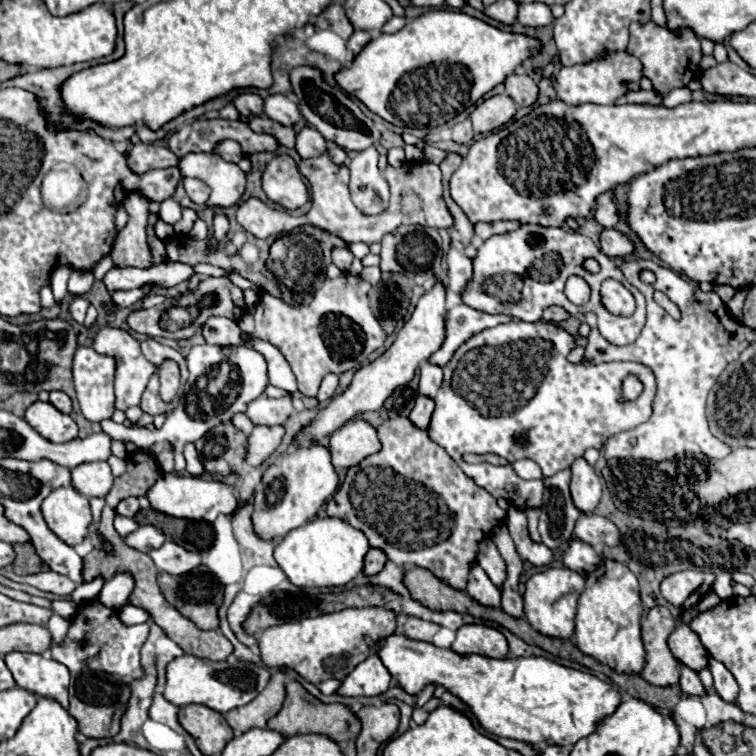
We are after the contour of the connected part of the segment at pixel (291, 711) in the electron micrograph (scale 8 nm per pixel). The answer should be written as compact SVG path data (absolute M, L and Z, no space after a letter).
M286 680L286 698L282 704L282 710L268 720L268 728L280 732L284 738L296 736L296 734L324 734L336 744L344 744L348 740L354 740L360 732L360 720L342 704L322 704L314 696L310 696L296 680Z

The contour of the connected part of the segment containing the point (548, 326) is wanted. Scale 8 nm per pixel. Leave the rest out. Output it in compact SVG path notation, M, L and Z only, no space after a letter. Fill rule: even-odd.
M510 320L508 324L498 324L496 328L488 328L472 340L466 340L452 356L452 360L444 366L444 382L434 398L434 412L428 426L428 436L436 444L440 444L448 456L462 468L462 472L476 482L476 486L484 488L494 498L504 498L510 506L526 510L526 508L540 508L542 506L542 492L544 492L544 478L554 476L556 472L570 468L572 460L580 458L588 448L602 450L608 436L618 432L626 432L636 428L638 424L646 422L652 414L652 400L656 392L654 374L650 368L634 362L568 362L570 350L576 346L574 338L560 326L552 322L522 322ZM626 376L636 376L644 390L636 400L620 402L622 394L622 380ZM526 434L526 442L518 442ZM466 452L472 454L498 454L508 460L508 466L494 466L488 462L480 464L466 464L462 456ZM520 458L532 458L542 468L540 480L522 480L514 474L512 462Z

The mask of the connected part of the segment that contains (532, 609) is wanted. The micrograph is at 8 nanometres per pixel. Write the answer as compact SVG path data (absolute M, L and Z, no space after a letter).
M548 568L540 574L534 574L526 582L524 592L524 614L526 620L544 636L570 640L574 634L574 616L576 616L576 602L580 592L584 590L584 576L572 572L568 568Z

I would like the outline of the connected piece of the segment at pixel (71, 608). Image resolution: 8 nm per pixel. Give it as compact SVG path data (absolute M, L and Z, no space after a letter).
M54 600L54 602L52 602L52 610L54 610L58 616L62 616L62 618L72 620L72 618L76 616L76 612L78 612L78 606L76 606L76 602L72 602L72 600Z

